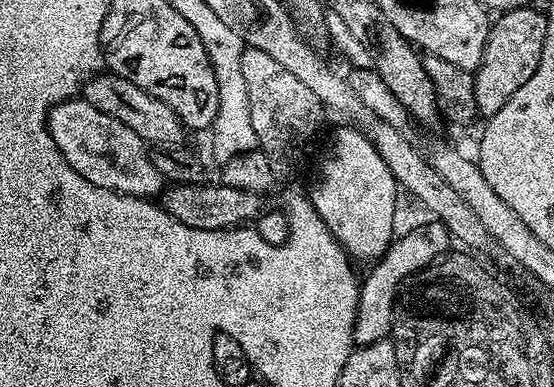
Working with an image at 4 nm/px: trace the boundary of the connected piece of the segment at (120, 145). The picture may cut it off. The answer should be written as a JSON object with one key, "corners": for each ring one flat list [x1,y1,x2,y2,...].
{"corners":[[77,96,56,103,48,112,48,131,54,144,58,144,58,152,66,160,66,164,70,164,70,168,74,168,78,176,90,180,90,184,98,184,98,188,148,200,155,199,165,189,166,179,160,175,158,168,154,168,149,147,140,139,138,132,126,128,122,120,114,120,114,116,94,108,83,97]]}

